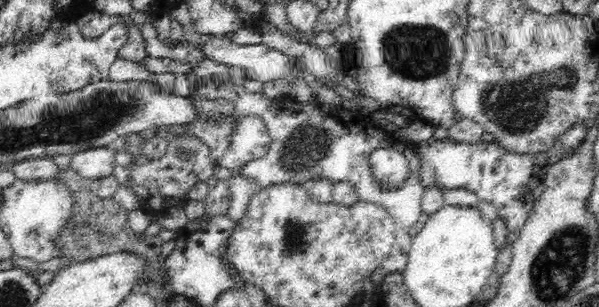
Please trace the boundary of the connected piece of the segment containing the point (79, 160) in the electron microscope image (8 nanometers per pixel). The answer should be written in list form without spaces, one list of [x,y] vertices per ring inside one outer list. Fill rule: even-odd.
[[[111,146],[90,148],[72,155],[70,167],[83,178],[102,179],[113,174],[115,150]]]

